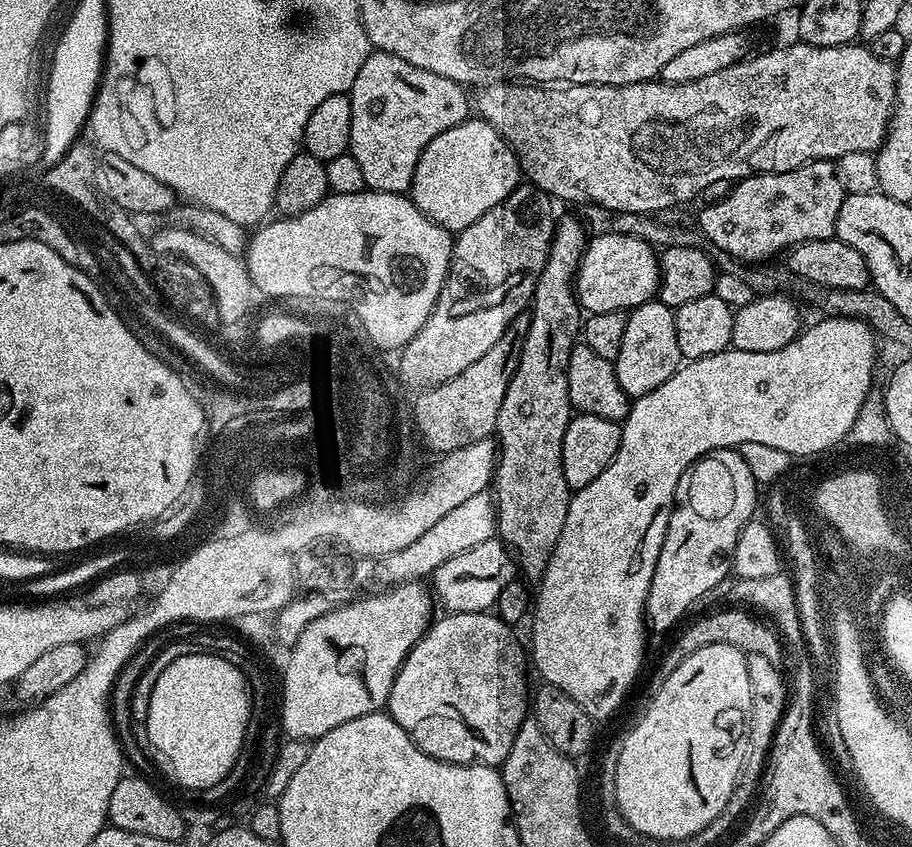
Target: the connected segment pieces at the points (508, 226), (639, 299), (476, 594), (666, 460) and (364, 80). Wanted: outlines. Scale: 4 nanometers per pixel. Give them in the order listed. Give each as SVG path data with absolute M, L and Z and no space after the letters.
M527 182L521 183L494 210L486 210L478 222L466 226L456 237L452 246L452 261L448 267L448 277L444 280L444 288L436 301L430 318L410 338L408 345L399 353L400 372L398 380L405 388L427 390L436 388L442 382L450 382L450 378L458 378L466 366L478 362L504 331L511 326L514 318L531 305L532 295L536 289L538 278L548 261L552 235L556 233L557 217L552 216L553 197Z
M608 232L587 241L584 256L576 271L576 299L585 313L624 312L642 306L657 295L660 262L655 247L642 238Z
M493 538L478 542L470 550L442 562L430 577L430 588L435 599L448 612L487 612L495 609L498 594L502 594L506 582L517 579L518 564L503 540Z
M832 316L818 320L820 321L817 324L812 324L809 328L807 325L795 340L782 346L782 350L751 352L729 347L727 352L710 354L706 358L681 363L680 369L670 378L666 378L666 382L662 382L658 390L650 390L650 394L637 396L631 401L628 416L623 420L620 430L618 454L614 454L610 466L606 466L606 470L602 470L602 474L598 474L598 478L594 478L590 486L577 488L571 493L572 501L566 510L566 526L562 526L562 534L558 534L558 542L550 554L543 576L539 579L540 593L537 591L534 596L534 611L530 616L530 625L532 624L530 660L534 665L535 675L537 672L543 683L558 686L558 690L570 694L570 698L574 698L574 702L578 702L578 706L582 706L582 710L586 710L586 714L591 716L593 721L600 722L607 716L615 714L616 707L623 702L624 695L631 690L632 683L635 682L636 675L644 664L644 628L646 632L648 591L650 582L654 578L654 566L658 562L658 554L662 550L662 542L668 529L672 505L676 502L676 487L686 469L691 468L707 452L719 448L736 448L746 442L772 446L777 450L788 452L792 458L812 456L815 452L824 452L827 448L834 447L843 436L847 437L851 433L854 422L871 393L868 391L872 388L872 375L876 372L878 336L865 320Z
M375 50L369 51L366 62L362 62L362 70L358 70L358 78L354 78L354 86L348 96L350 102L350 142L348 152L362 169L365 185L374 192L407 193L410 188L410 173L416 168L422 150L442 130L450 130L450 126L458 126L470 116L470 96L467 96L465 85L454 82L450 78L442 78L442 74L430 74L430 70L418 70L418 66L410 66L410 62L402 62L394 54L386 54Z

